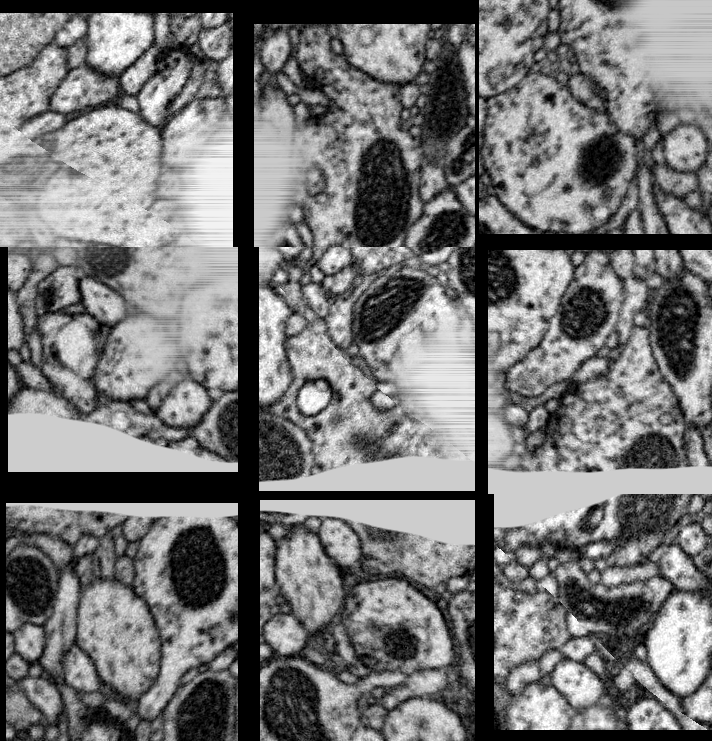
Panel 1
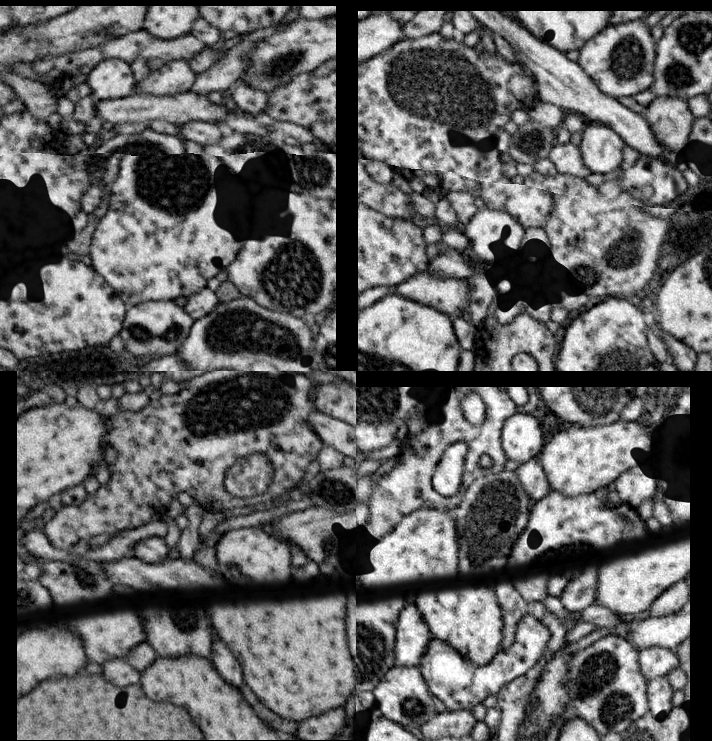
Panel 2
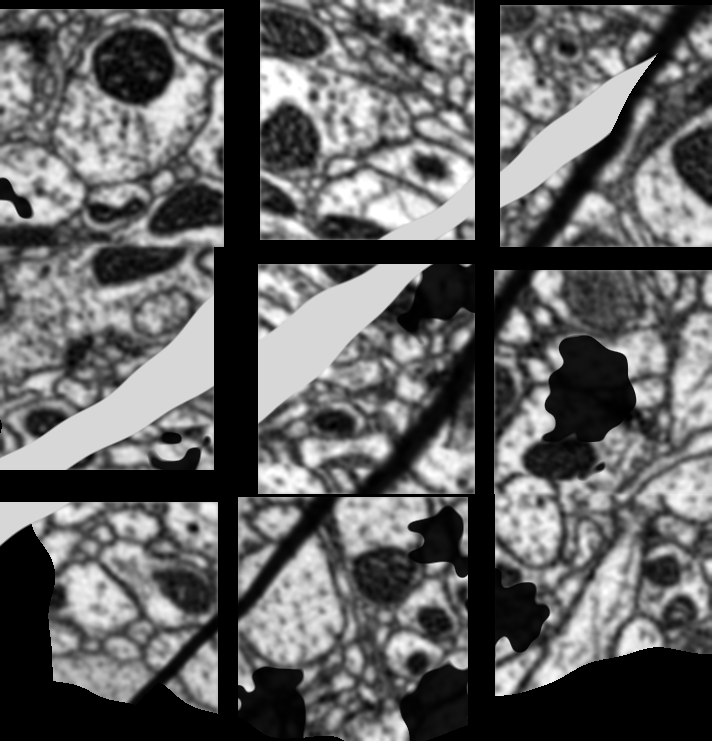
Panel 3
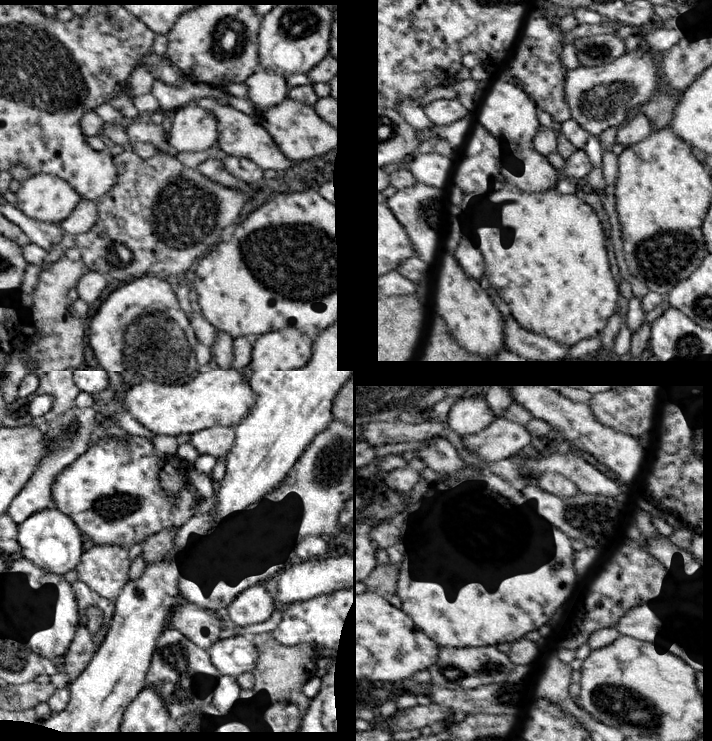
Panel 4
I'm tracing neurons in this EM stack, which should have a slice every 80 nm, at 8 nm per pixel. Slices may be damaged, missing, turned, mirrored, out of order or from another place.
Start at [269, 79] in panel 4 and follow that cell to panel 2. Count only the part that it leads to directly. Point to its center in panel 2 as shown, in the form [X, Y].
[670, 120]

